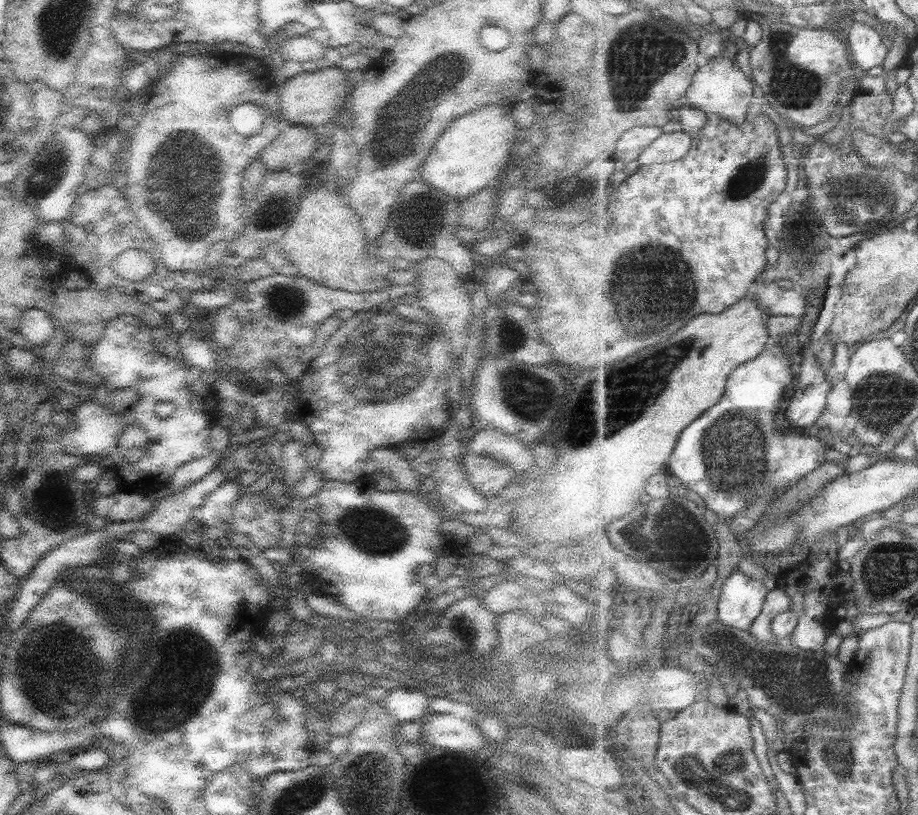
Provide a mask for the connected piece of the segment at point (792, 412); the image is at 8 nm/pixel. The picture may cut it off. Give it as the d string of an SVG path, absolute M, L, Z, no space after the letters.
M822 380L820 384L797 390L786 410L786 419L794 428L816 429L815 422L820 420L828 406L828 398L832 394L832 381Z

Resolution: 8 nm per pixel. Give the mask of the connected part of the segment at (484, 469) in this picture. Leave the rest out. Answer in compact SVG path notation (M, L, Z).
M467 451L463 456L463 465L469 481L484 496L498 494L514 476L510 476L508 465L489 457Z

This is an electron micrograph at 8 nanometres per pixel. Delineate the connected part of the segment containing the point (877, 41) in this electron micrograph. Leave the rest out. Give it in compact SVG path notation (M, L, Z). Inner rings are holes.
M855 23L849 31L849 39L854 62L860 68L867 72L885 63L890 48L882 31Z

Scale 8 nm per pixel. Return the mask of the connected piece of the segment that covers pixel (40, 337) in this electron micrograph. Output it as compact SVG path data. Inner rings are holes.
M42 308L26 309L19 332L33 347L44 347L54 336L53 316Z

